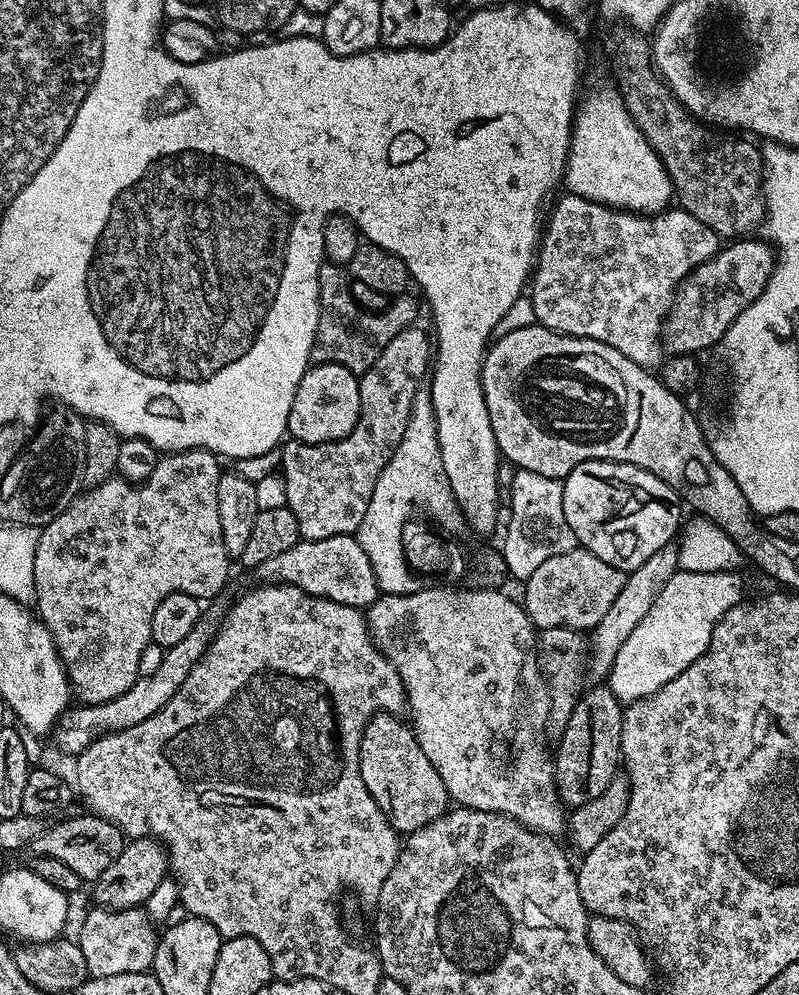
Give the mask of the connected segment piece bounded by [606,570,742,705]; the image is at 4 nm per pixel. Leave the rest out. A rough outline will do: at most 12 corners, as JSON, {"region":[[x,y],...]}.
{"region":[[677,570],[606,686],[652,696],[707,652],[740,575]]}

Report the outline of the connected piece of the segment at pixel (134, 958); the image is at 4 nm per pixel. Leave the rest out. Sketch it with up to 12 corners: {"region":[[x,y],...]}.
{"region":[[92,906],[78,935],[89,977],[149,971],[143,907]]}

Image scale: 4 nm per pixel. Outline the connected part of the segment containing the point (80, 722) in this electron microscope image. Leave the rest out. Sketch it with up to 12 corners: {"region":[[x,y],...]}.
{"region":[[196,624],[162,666],[105,704],[69,707],[54,732],[79,754],[158,714],[211,644]]}

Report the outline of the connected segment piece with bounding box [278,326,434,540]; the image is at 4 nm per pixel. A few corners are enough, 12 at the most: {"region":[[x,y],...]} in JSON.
{"region":[[404,328],[359,377],[348,436],[279,449],[303,539],[356,533],[429,375]]}

